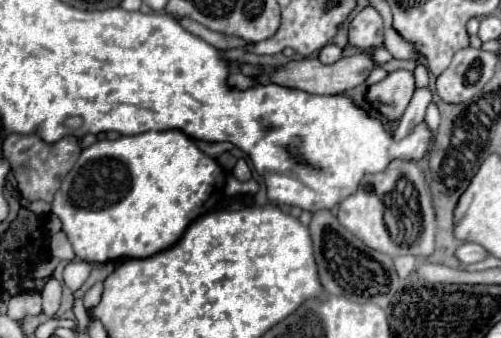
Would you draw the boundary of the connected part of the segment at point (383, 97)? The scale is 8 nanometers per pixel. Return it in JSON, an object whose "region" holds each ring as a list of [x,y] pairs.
{"region":[[[398,69],[390,73],[384,81],[370,85],[368,89],[368,101],[388,117],[388,121],[396,121],[402,117],[404,109],[408,107],[408,101],[412,99],[416,85],[414,85],[414,73],[406,69]]]}

